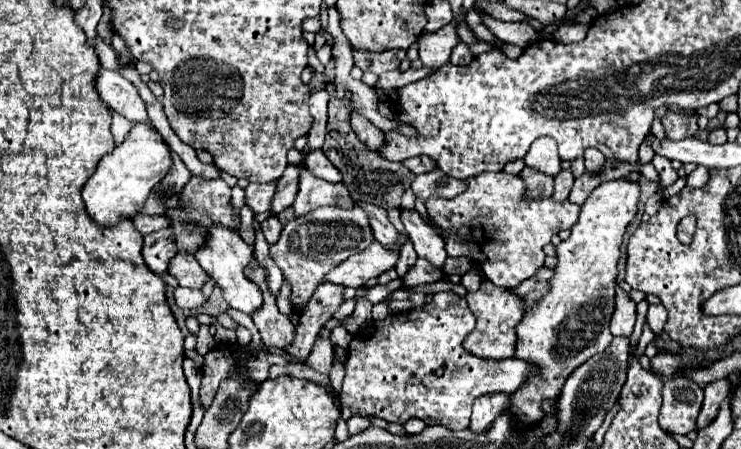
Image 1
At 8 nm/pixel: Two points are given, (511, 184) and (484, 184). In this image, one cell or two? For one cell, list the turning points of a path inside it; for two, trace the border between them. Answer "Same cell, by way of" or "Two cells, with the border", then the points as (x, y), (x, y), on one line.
Same cell, by way of (497, 188), (487, 180)

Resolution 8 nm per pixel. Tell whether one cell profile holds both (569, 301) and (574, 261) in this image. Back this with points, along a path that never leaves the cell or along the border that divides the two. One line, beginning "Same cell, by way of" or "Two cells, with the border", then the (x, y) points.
Same cell, by way of (570, 281)

